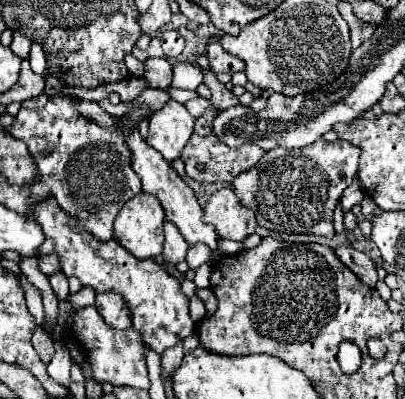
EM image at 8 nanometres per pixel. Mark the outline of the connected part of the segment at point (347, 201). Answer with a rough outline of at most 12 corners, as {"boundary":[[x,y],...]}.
{"boundary":[[359,176],[343,192],[343,212],[359,204],[367,194],[359,184]]}

